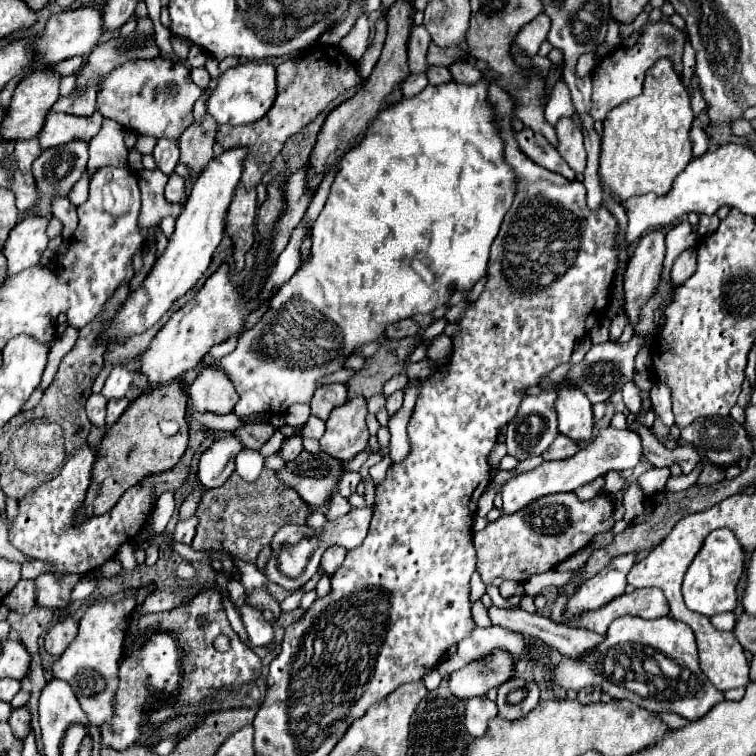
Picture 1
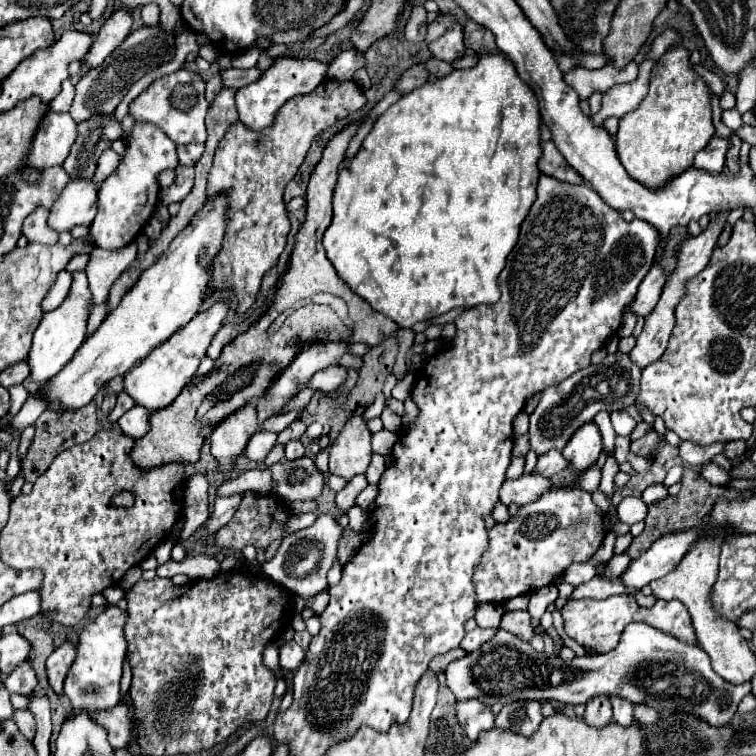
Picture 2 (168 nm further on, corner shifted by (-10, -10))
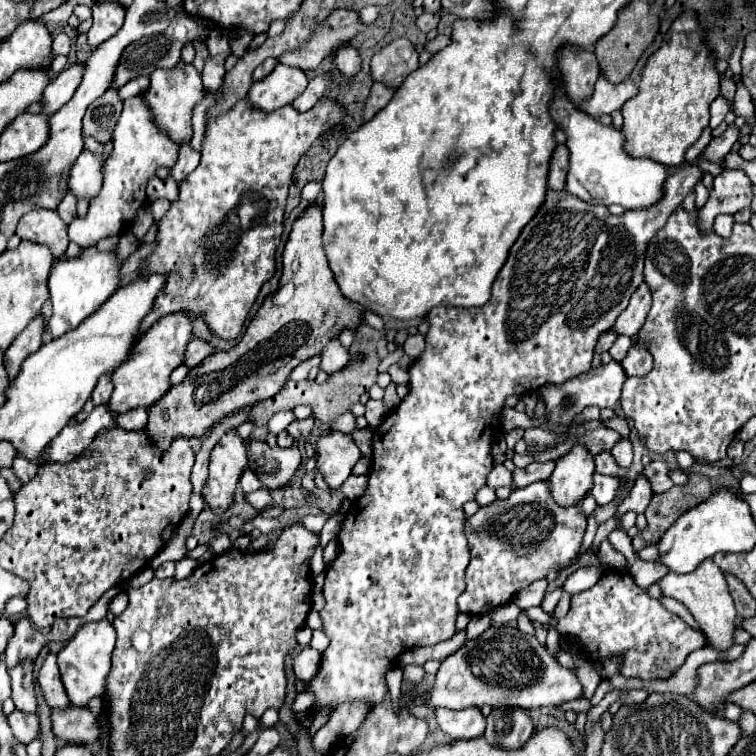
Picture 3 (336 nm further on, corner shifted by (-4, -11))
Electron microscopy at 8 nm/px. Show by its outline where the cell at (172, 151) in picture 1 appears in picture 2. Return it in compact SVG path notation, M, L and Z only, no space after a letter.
M187 144L187 146L177 146L177 156L179 156L179 164L183 166L195 166L195 162L201 158L203 154L203 144Z

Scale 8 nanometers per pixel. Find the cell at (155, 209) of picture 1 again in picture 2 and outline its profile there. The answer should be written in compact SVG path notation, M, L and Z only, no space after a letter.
M133 240L129 246L115 250L115 252L103 250L103 248L91 250L89 262L87 262L87 268L85 268L85 274L87 274L87 280L89 280L89 290L91 290L89 310L93 310L95 306L99 306L107 300L111 284L133 262L135 256L137 256L136 240Z

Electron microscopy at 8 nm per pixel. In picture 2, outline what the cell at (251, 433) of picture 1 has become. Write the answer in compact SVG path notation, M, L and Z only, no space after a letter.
M297 420L297 422L293 422L293 424L289 424L283 432L279 432L279 436L277 436L277 444L281 444L281 446L285 446L285 442L289 442L289 440L295 440L295 438L301 438L303 434L305 434L305 422L303 420Z

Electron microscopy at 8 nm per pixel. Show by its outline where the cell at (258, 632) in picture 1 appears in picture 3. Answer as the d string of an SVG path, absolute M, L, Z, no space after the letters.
M305 647L293 659L293 671L305 683L309 683L309 679L313 679L313 675L317 675L317 667L321 667L321 651L315 651L311 647Z

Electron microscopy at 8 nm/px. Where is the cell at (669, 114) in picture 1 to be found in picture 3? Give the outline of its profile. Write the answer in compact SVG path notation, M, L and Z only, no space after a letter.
M683 11L671 25L663 45L649 57L643 75L641 75L641 83L639 83L639 93L635 97L631 97L621 113L625 119L623 125L623 135L627 139L627 151L635 157L649 157L665 167L679 167L685 161L685 151L687 147L691 147L701 131L709 125L709 105L719 97L719 73L715 69L715 59L713 53L709 49L709 45L703 39L703 27L697 21L697 13L695 11Z

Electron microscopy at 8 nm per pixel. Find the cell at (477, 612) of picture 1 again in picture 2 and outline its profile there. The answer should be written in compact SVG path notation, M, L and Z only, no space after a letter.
M629 624L617 648L609 654L573 658L569 664L557 656L537 654L531 644L497 630L477 652L455 660L445 670L447 686L457 700L479 698L483 704L507 704L517 700L557 700L563 704L585 704L593 696L619 696L631 704L647 704L659 712L685 712L707 720L711 726L727 726L751 684L733 686L711 668L709 654L699 644L689 646L673 634L663 634L647 624Z

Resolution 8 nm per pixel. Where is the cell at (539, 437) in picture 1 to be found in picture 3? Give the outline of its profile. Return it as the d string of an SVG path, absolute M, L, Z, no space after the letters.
M611 361L607 365L599 365L597 369L587 371L585 375L579 375L577 379L569 379L563 385L549 385L541 389L541 395L545 397L547 403L547 415L549 415L549 427L557 429L559 425L571 425L573 417L577 413L583 411L583 407L589 405L597 405L597 407L613 407L619 397L621 397L621 389L625 383L625 371L617 361Z

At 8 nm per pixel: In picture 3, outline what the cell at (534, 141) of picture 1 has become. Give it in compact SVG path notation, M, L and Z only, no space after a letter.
M557 145L553 159L551 159L551 169L549 169L549 187L551 189L565 189L565 177L569 169L569 149L567 145Z

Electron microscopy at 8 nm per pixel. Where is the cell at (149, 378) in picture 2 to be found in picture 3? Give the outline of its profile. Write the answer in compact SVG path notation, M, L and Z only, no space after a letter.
M185 313L161 317L139 341L137 341L137 355L125 363L125 367L119 367L113 373L113 393L109 399L109 411L113 415L125 413L135 407L151 407L155 401L165 395L169 385L169 375L175 367L183 363L183 353L187 343L191 341L191 317Z

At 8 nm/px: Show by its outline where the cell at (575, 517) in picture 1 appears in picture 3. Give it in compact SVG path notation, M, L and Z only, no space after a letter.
M545 481L531 483L523 489L513 489L507 499L497 499L495 503L481 507L475 515L465 521L465 537L471 549L471 561L467 567L467 589L459 597L459 611L469 615L487 615L491 609L509 603L519 591L529 587L533 581L543 579L549 569L557 563L567 565L579 551L587 521L579 507L561 507L549 493Z

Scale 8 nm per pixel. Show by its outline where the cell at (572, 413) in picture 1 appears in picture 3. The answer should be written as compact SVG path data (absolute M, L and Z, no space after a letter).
M575 445L571 453L557 459L555 471L549 477L553 499L563 507L577 505L591 491L593 473L593 455L583 445Z

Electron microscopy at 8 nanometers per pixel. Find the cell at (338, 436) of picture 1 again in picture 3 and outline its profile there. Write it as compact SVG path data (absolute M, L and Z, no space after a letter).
M329 431L317 441L317 469L323 473L329 489L341 489L359 457L361 451L347 433Z

